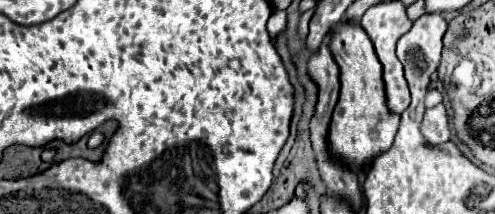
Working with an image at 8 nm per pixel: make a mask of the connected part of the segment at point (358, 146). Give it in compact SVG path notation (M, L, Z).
M340 20L332 28L330 52L340 68L340 98L330 122L330 150L340 160L366 164L384 150L392 146L394 134L398 130L400 116L390 114L384 102L384 82L382 82L382 64L376 58L374 46L368 34L350 20Z

